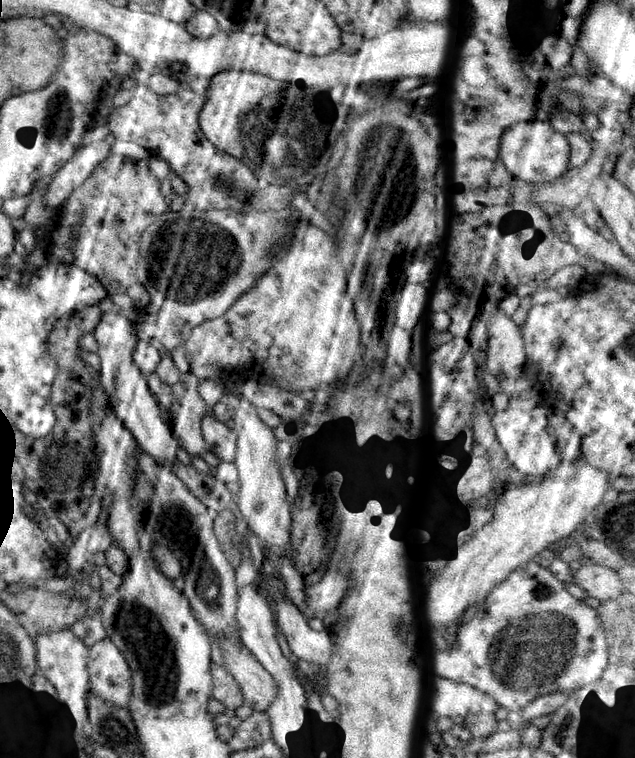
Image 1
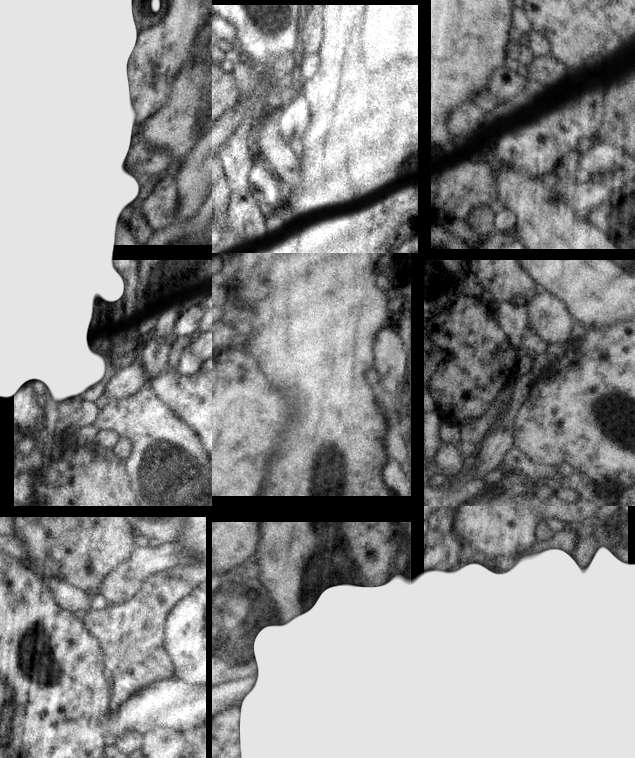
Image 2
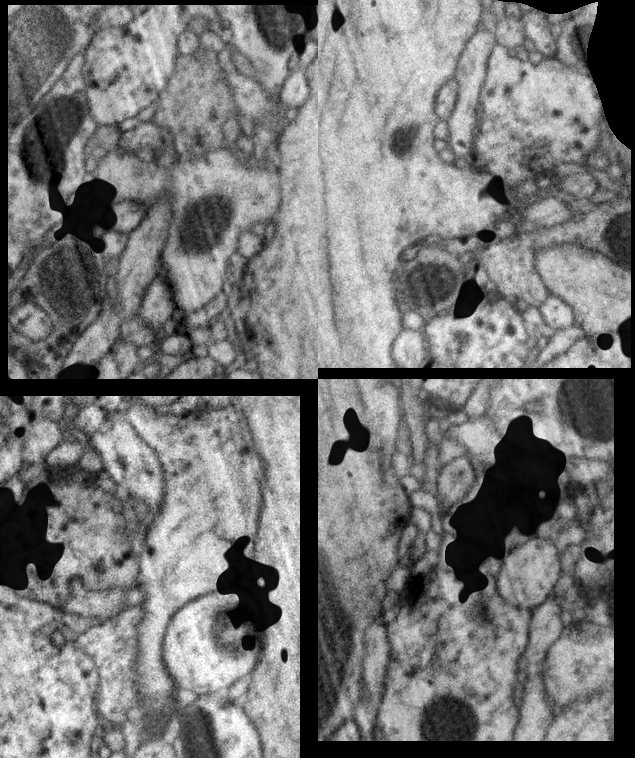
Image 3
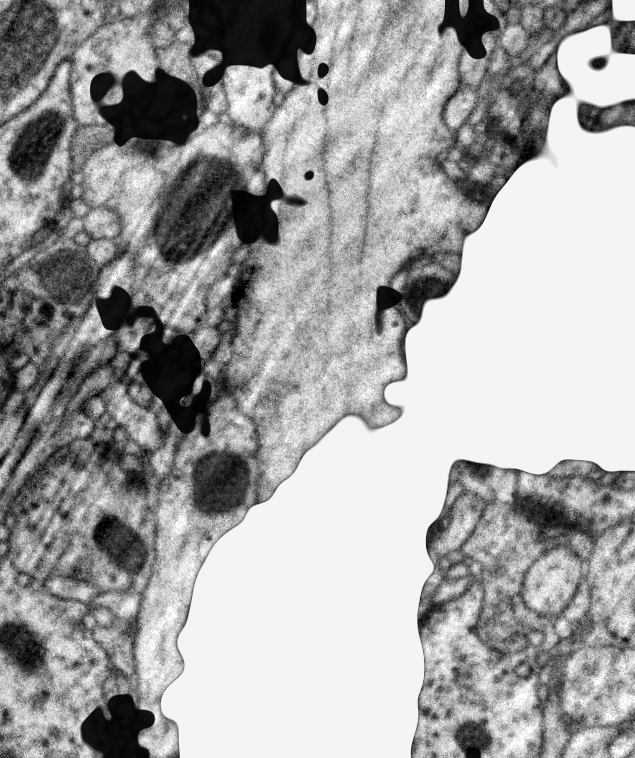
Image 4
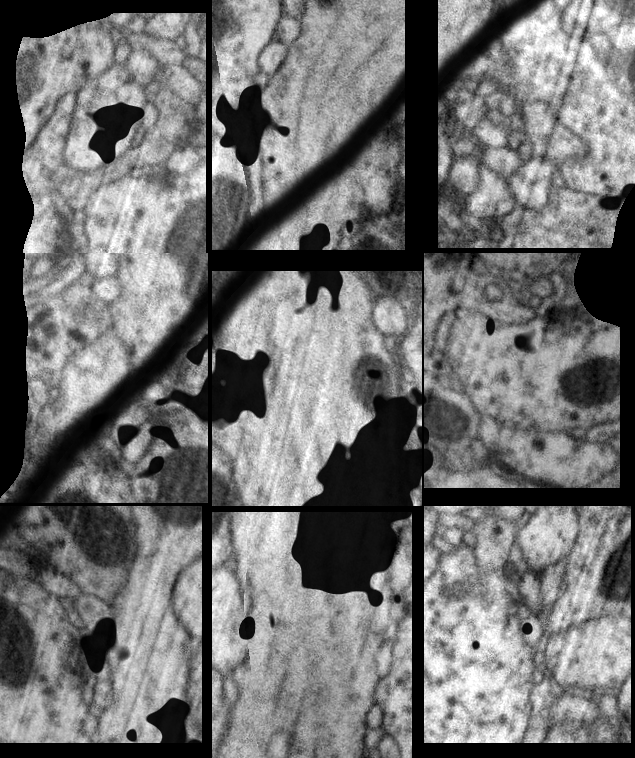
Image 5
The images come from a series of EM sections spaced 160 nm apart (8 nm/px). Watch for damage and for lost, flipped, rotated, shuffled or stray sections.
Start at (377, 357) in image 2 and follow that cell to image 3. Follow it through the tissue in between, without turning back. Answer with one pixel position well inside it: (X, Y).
(409, 349)

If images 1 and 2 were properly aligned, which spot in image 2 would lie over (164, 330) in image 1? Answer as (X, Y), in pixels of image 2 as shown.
(154, 408)

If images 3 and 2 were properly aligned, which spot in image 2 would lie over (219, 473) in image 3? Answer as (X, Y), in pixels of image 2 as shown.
(215, 430)

